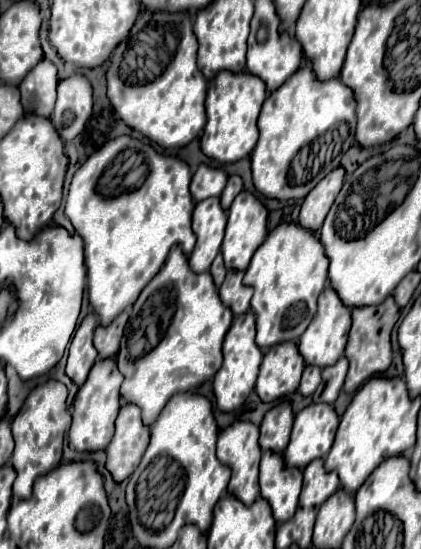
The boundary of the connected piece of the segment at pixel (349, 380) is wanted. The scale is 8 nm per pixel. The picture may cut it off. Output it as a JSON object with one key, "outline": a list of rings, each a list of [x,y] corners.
{"outline":[[[387,298],[387,302],[381,302],[377,308],[361,306],[359,310],[351,310],[353,314],[353,326],[349,332],[349,340],[345,346],[345,358],[349,360],[349,372],[345,378],[345,392],[355,392],[365,380],[371,376],[385,372],[393,360],[391,350],[391,330],[395,322],[399,320],[399,306],[395,306],[395,298]]]}

